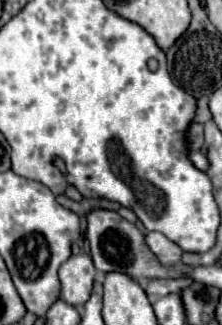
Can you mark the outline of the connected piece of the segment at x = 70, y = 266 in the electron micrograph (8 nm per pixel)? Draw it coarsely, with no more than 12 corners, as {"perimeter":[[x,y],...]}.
{"perimeter":[[87,253],[59,269],[61,299],[81,307],[91,295],[95,265]]}

